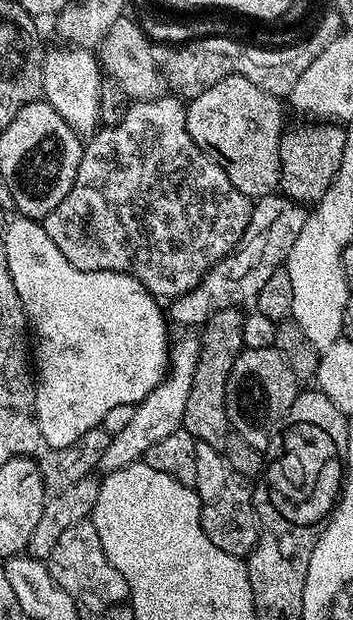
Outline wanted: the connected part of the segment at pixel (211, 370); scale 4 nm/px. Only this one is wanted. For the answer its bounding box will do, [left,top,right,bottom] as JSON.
[183,308,245,445]

